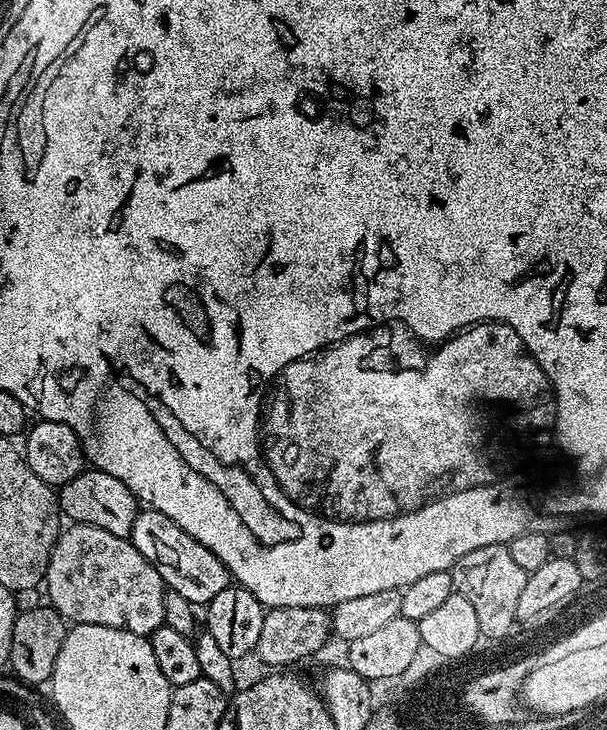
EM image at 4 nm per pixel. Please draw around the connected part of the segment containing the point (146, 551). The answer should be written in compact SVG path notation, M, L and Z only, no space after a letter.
M145 507L137 511L134 518L134 530L130 537L133 546L142 557L158 570L158 574L163 578L165 585L171 591L182 594L193 606L207 606L216 595L222 594L222 590L230 587L230 573L228 567L202 542L190 538L178 522L166 518L158 510Z

